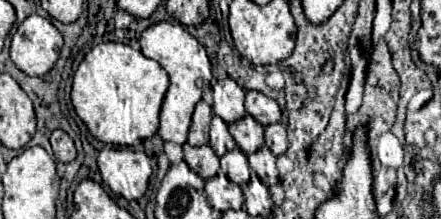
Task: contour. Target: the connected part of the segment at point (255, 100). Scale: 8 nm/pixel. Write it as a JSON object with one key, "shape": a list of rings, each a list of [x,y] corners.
{"shape":[[[248,90],[246,92],[246,112],[258,120],[262,126],[274,124],[280,120],[280,106],[276,100],[268,98],[266,94],[258,90]]]}

